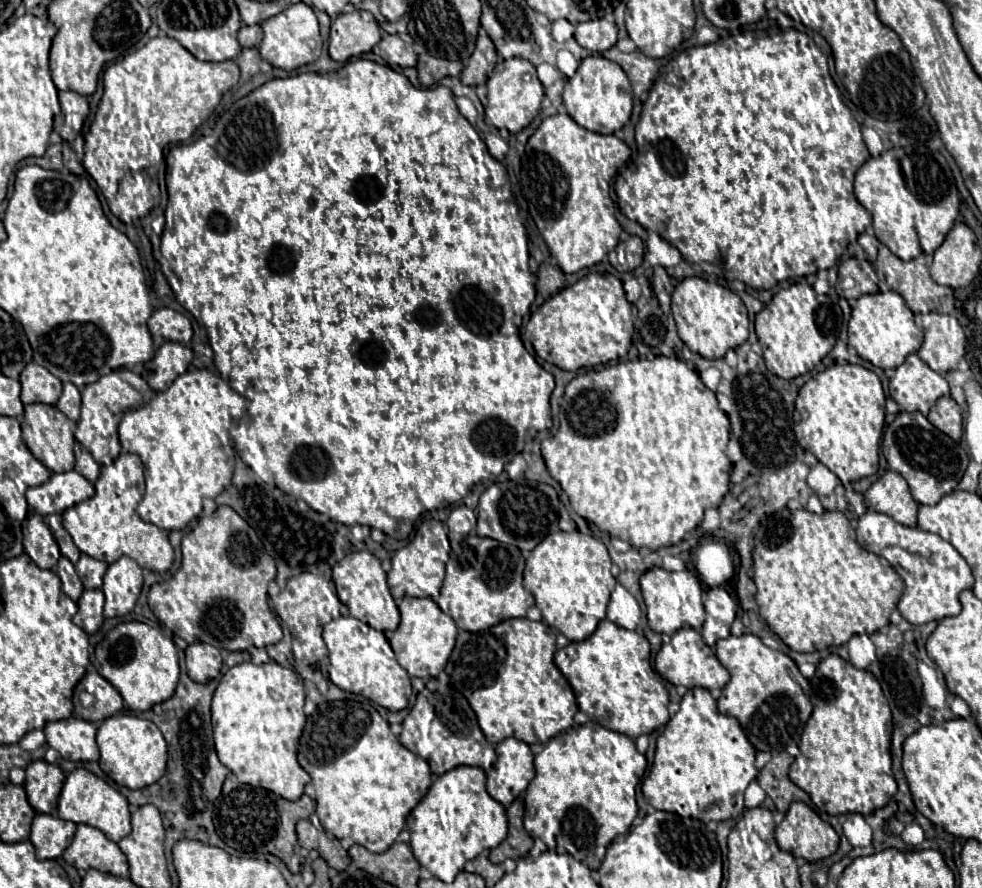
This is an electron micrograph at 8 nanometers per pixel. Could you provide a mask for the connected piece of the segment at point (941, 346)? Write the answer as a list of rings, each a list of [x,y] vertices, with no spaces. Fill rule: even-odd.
[[[928,313],[916,315],[916,323],[924,329],[924,343],[918,357],[940,375],[956,371],[958,361],[964,357],[966,345],[966,335],[958,319],[952,315]]]

